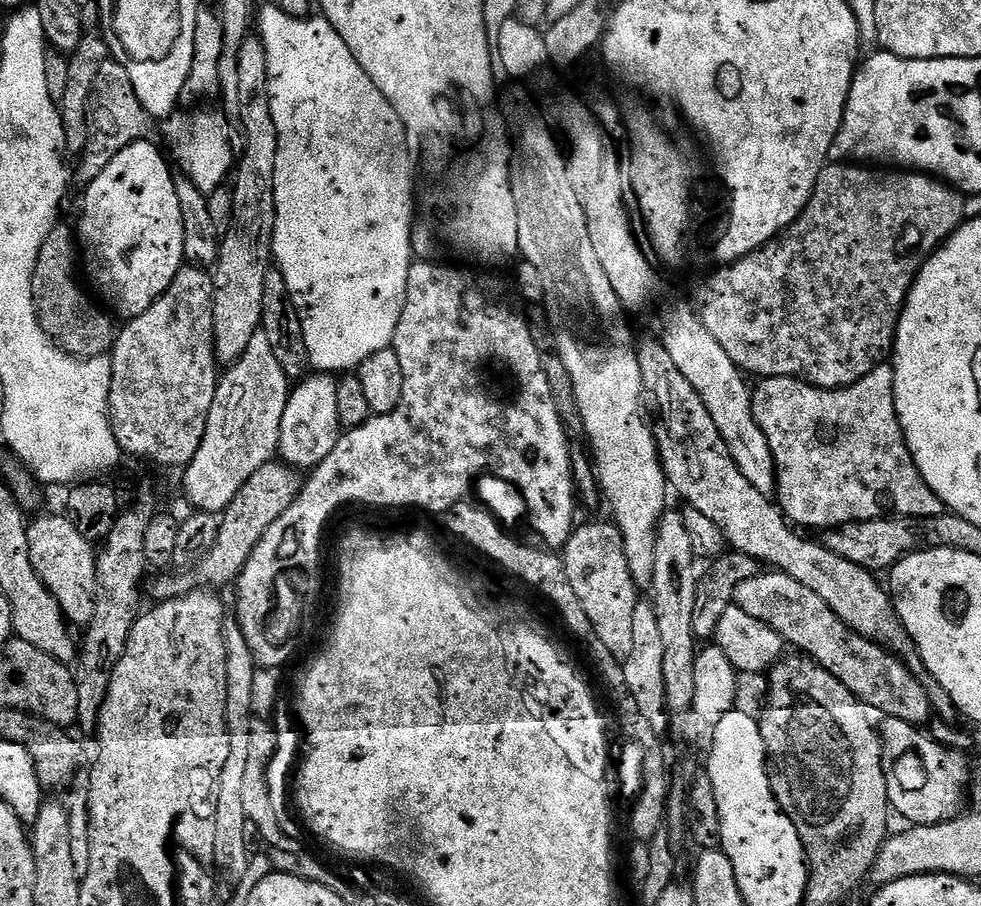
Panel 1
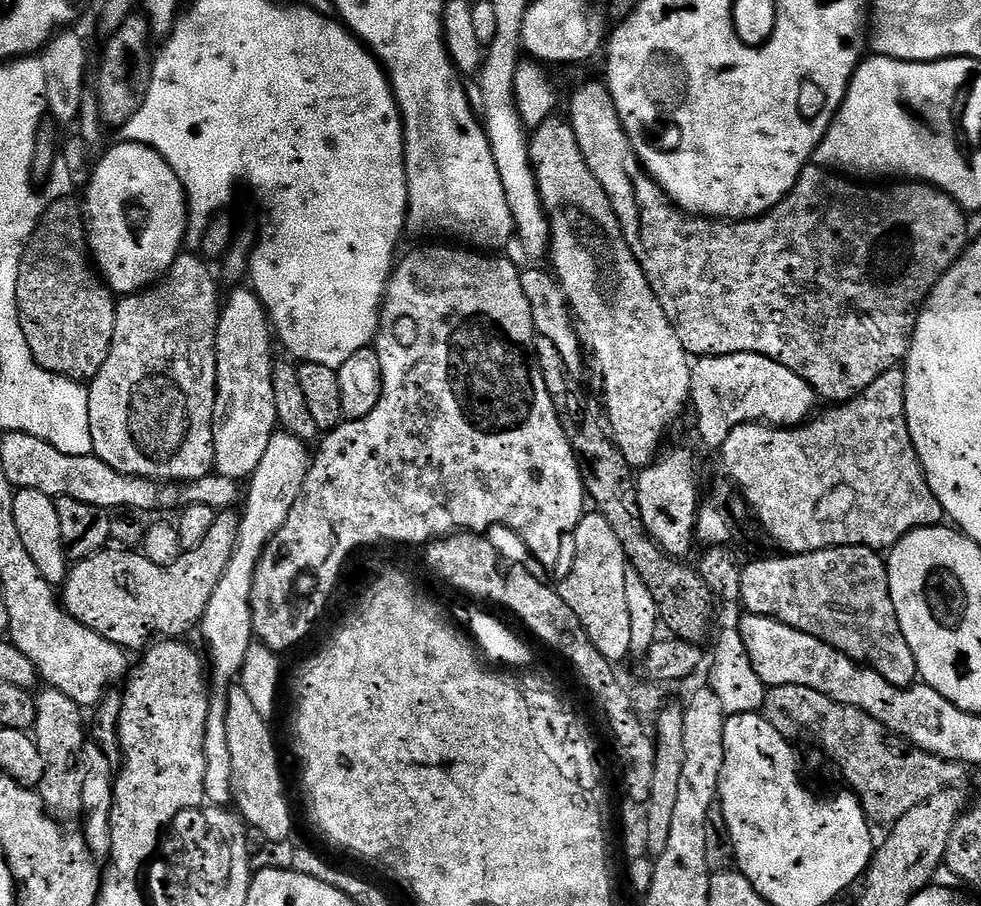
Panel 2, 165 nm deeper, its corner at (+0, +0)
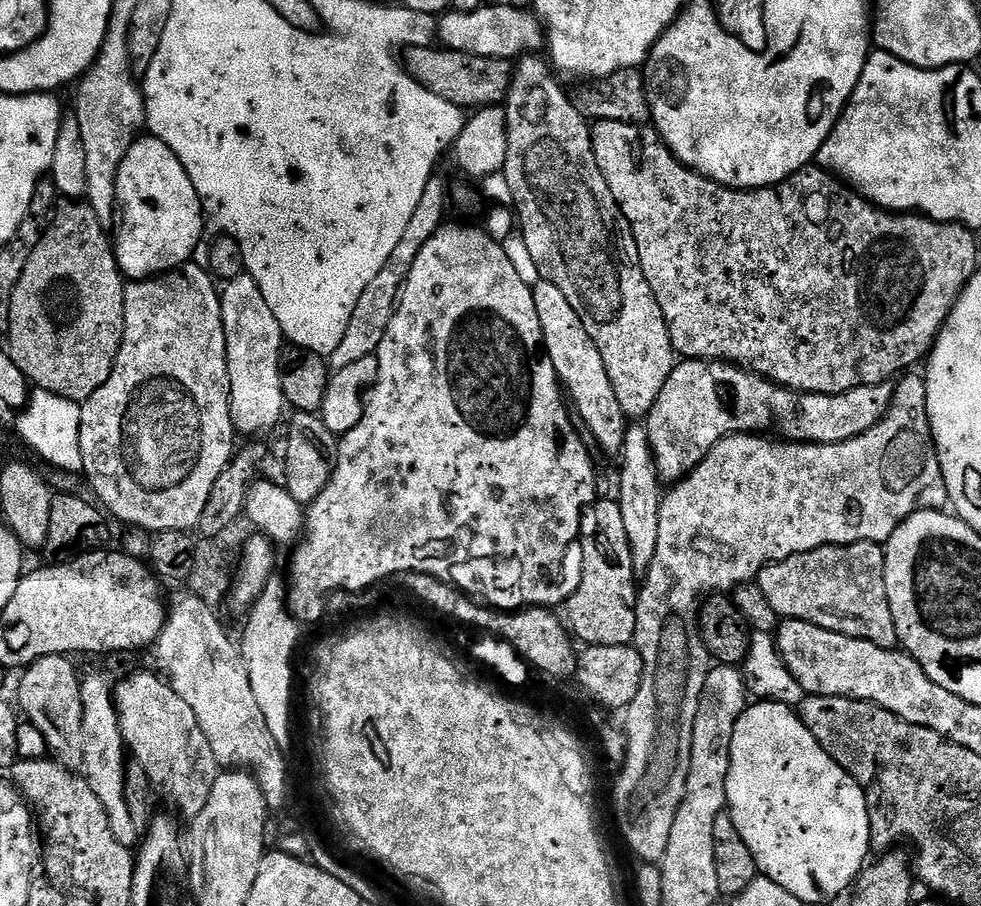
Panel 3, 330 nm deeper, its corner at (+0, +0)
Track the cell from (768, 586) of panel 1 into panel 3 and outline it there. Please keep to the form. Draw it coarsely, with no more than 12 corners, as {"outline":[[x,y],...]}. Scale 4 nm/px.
{"outline":[[831,544],[767,564],[777,617],[874,646],[900,635],[884,548]]}

